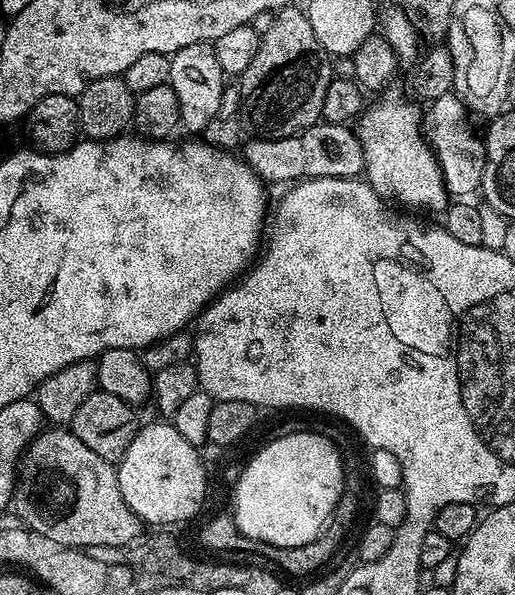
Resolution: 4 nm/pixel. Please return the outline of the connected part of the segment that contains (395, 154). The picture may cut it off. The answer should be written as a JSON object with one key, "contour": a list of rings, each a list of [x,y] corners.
{"contour":[[[384,98],[377,106],[369,105],[360,115],[358,135],[364,153],[362,174],[368,185],[383,198],[394,198],[414,208],[432,208],[440,212],[448,204],[444,177],[432,147],[422,136],[421,107],[412,102],[404,98]]]}

